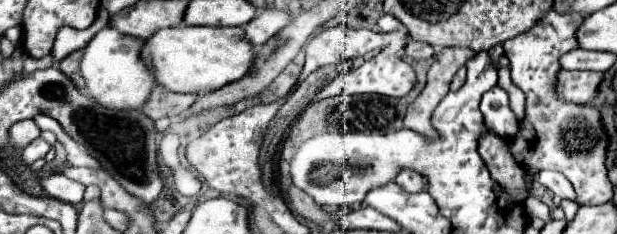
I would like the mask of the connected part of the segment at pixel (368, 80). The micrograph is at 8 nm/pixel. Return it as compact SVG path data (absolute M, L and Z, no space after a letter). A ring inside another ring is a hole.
M380 53L374 59L360 65L358 69L338 75L330 85L326 85L316 95L316 99L324 99L330 95L358 95L358 93L380 93L380 95L392 95L392 97L406 97L414 85L416 85L416 71L410 63L406 63L400 55Z

